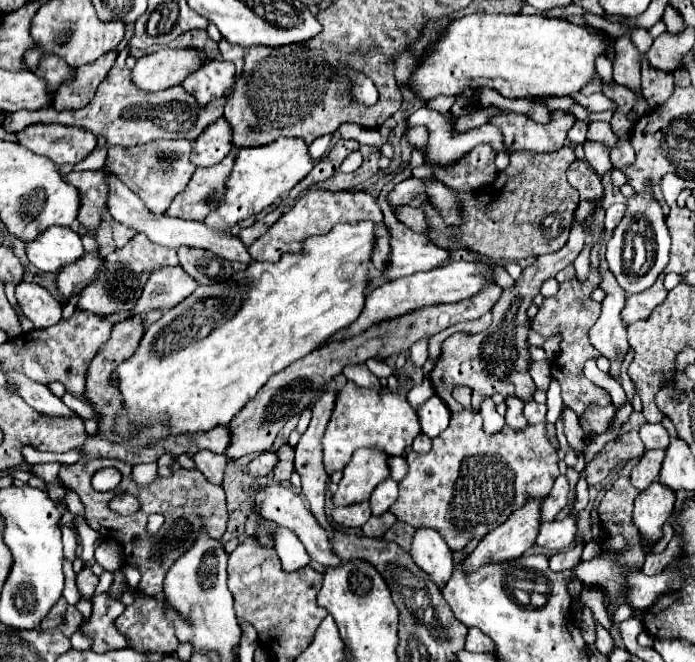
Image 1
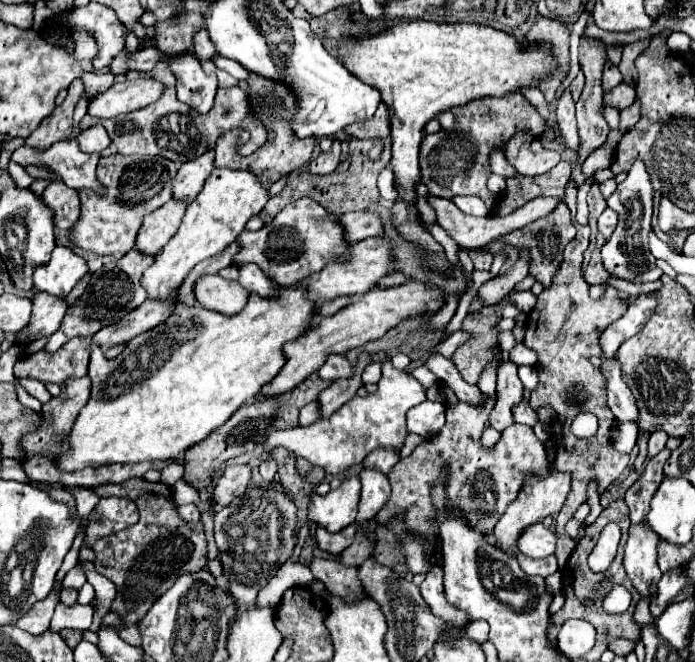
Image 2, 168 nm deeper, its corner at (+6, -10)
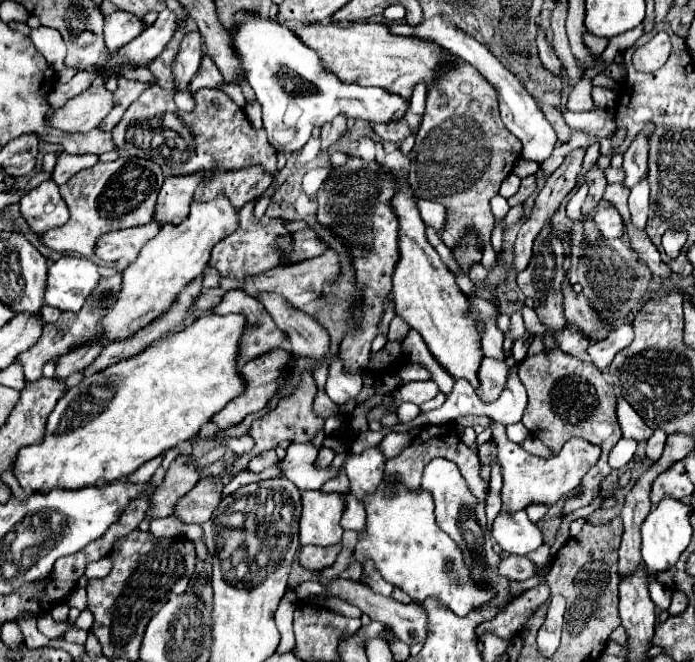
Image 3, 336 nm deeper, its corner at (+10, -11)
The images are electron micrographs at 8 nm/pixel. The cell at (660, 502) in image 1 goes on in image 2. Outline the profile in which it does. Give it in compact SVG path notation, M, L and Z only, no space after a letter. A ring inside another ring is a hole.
M645 522L629 528L623 566L641 596L653 596L657 592L657 582L661 578L661 570L657 566L657 544L657 534L653 534Z

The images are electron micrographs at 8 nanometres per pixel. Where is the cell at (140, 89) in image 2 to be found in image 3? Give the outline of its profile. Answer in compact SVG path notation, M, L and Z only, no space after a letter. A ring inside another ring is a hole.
M97 81L87 91L79 93L77 97L69 99L63 107L59 107L49 117L49 125L65 133L87 133L103 121L111 107L111 93L101 81Z

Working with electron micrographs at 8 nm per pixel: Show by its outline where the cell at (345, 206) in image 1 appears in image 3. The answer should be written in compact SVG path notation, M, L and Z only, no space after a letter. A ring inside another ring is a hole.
M250 201L239 211L239 227L235 233L221 239L209 257L209 267L217 269L219 275L231 277L231 279L243 279L247 275L259 275L273 267L279 267L279 257L291 249L291 233L285 229L283 219L273 219L271 225L263 227L255 217L253 210L256 201Z

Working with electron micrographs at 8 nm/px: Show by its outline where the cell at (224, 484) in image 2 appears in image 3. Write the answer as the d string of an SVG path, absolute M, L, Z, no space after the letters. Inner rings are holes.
M217 477L201 479L187 495L183 495L173 509L173 515L183 523L205 523L221 501L223 483Z

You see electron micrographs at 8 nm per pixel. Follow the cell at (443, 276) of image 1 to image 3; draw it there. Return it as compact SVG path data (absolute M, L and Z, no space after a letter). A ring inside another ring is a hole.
M275 349L275 351L269 351L269 353L261 355L261 357L251 359L249 363L245 363L245 365L239 369L241 375L245 375L245 391L243 391L237 399L229 401L229 403L225 405L225 409L219 411L219 413L213 417L211 423L215 423L219 431L225 431L225 429L235 427L237 423L241 423L249 413L261 411L261 409L265 407L265 403L267 403L267 401L275 395L275 391L279 389L281 377L283 377L285 367L289 365L289 359L291 359L289 351L285 351L285 349Z

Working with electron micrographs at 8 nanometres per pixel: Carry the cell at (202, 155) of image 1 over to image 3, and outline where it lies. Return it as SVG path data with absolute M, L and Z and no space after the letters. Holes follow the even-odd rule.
M201 175L167 177L159 191L153 219L159 225L165 223L179 225L189 215L189 205L193 201L193 193L199 183L201 183Z

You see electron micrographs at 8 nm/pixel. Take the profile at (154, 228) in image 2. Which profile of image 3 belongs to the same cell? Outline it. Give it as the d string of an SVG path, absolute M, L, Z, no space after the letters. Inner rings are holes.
M151 221L147 225L141 227L133 227L133 229L121 229L121 231L113 231L109 235L101 235L101 239L97 239L97 247L95 247L95 255L107 263L113 261L135 261L141 247L153 239L157 235L157 231L161 229L159 223Z

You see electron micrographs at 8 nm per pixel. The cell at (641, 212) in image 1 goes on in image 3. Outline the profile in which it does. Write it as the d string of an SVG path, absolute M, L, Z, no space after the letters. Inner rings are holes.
M647 123L623 155L623 159L625 159L623 169L627 173L623 183L627 187L633 187L647 173L647 151L649 151L649 137L653 135L653 131L655 131L655 125Z

